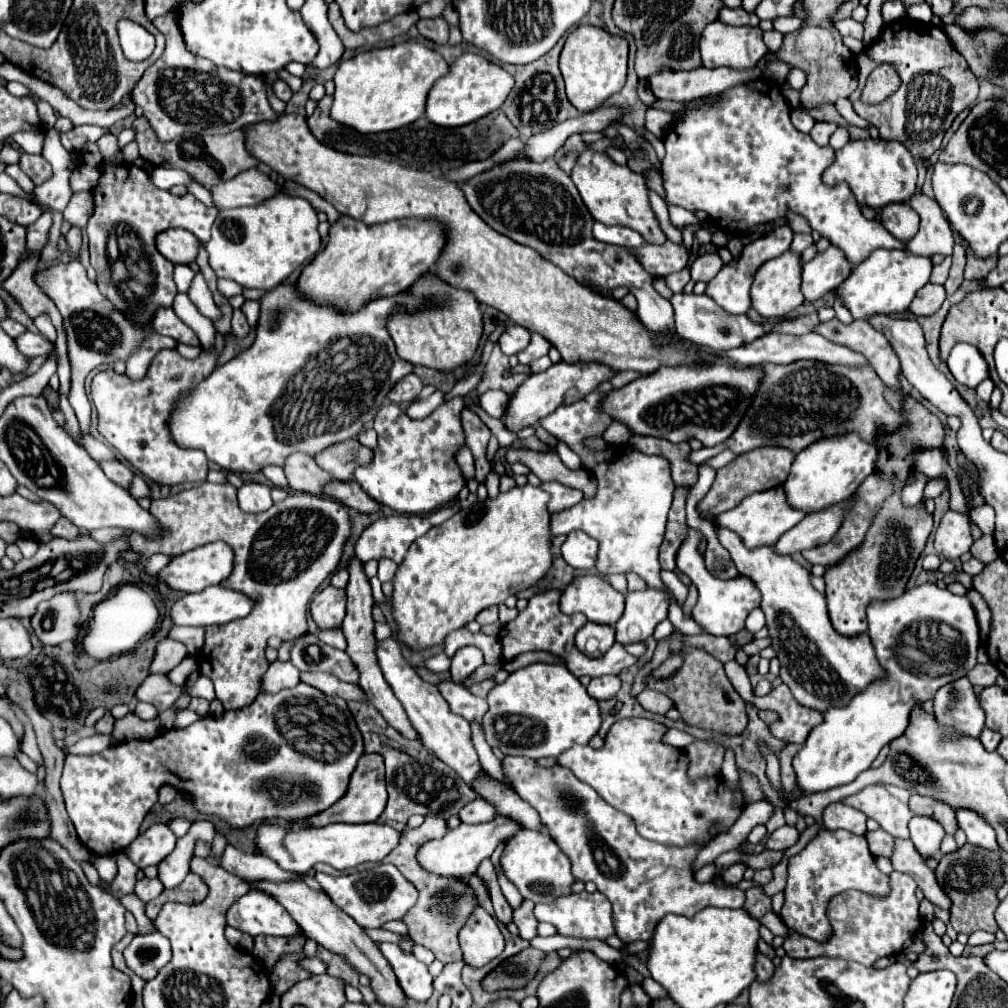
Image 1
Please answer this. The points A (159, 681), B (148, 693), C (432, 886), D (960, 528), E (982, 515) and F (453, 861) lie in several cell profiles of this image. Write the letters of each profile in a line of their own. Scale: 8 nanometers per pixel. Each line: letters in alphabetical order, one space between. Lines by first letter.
A B
C
D
E
F

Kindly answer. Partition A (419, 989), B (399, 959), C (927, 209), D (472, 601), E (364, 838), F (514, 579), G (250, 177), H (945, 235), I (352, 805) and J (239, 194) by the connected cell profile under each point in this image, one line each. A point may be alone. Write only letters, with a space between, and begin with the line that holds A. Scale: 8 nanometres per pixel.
A B
C H
D F
E
G J
I

